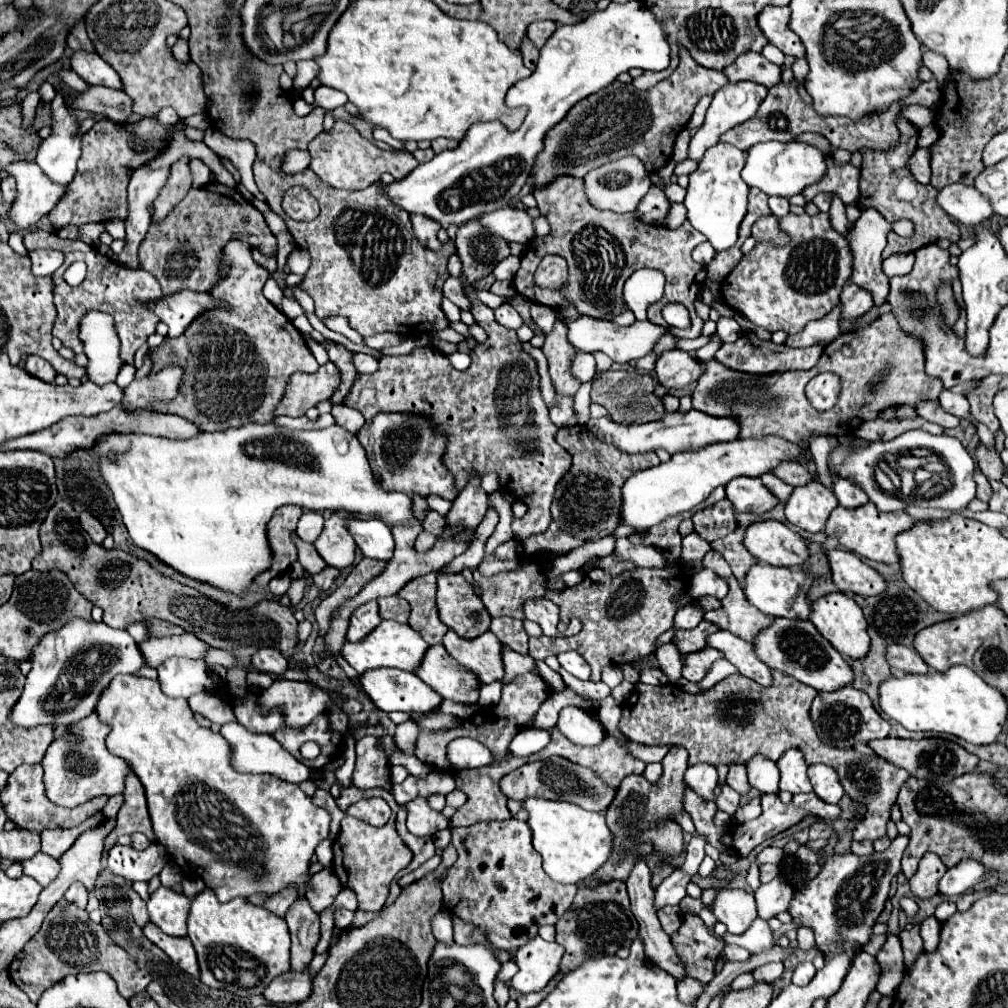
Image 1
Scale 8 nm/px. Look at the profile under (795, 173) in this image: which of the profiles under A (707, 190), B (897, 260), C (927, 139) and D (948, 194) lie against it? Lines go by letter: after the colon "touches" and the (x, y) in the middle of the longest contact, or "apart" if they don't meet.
A: touches (741, 171)
B: apart
C: apart
D: apart

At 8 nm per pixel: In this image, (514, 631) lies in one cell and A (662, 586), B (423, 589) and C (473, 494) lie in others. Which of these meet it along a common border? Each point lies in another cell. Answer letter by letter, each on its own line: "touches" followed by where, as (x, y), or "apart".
A: touches (527, 644)
B: apart
C: apart

